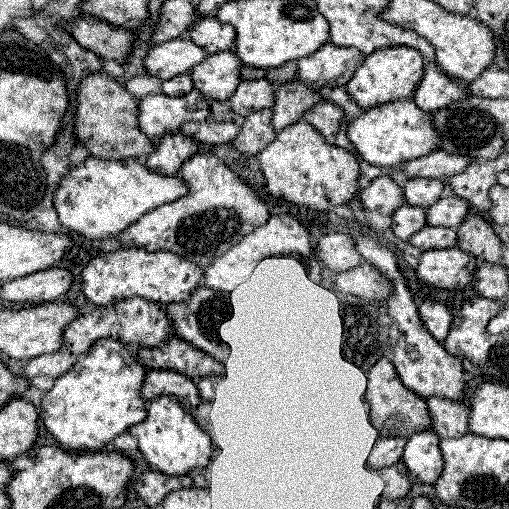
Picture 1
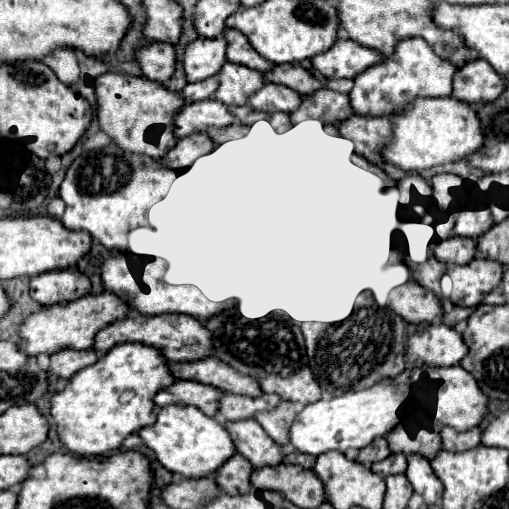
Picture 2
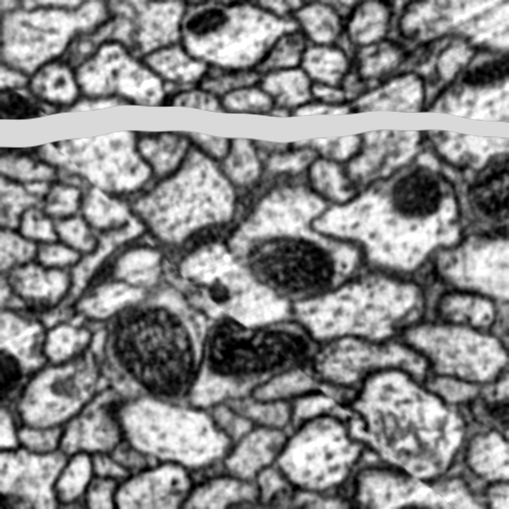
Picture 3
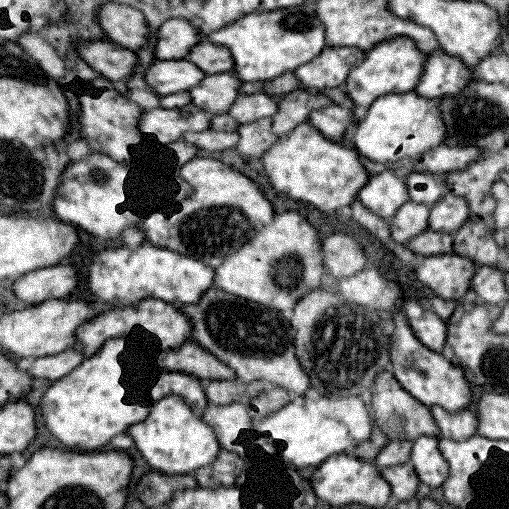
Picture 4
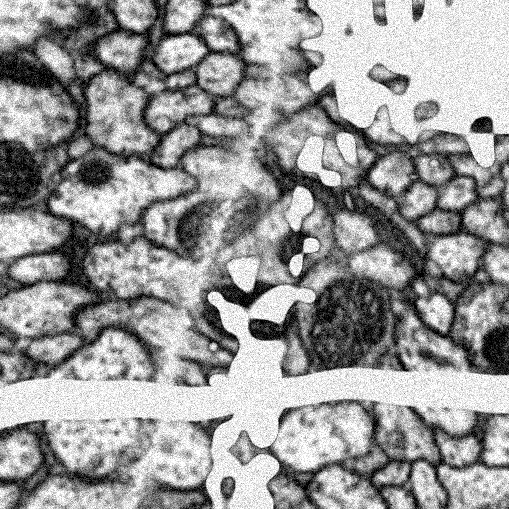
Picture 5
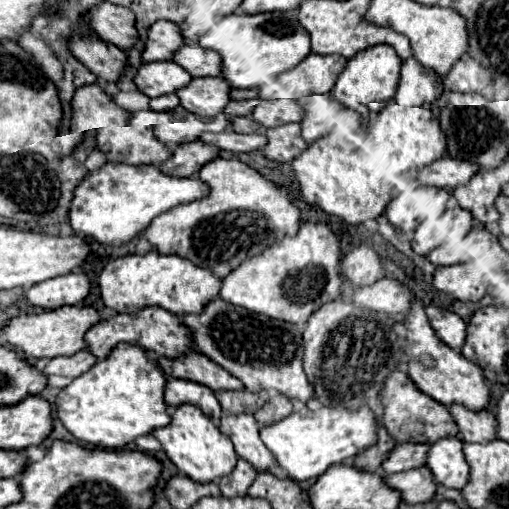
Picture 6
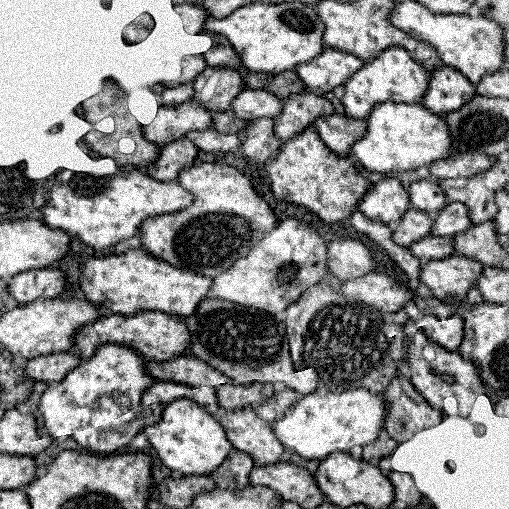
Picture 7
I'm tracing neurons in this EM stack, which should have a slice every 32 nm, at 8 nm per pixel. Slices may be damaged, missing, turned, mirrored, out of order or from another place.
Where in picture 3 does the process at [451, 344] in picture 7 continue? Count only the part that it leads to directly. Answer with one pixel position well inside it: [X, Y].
[62, 344]

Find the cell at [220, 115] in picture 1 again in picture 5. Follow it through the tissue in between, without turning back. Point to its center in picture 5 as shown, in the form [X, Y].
[230, 108]

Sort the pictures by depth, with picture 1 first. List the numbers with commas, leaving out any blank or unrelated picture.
1, 6, 4, 5, 7, 3, 2

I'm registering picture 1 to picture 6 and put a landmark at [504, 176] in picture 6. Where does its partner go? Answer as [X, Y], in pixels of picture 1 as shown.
[503, 167]

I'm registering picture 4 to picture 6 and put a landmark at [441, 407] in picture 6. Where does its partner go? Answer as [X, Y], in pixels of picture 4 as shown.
[421, 405]

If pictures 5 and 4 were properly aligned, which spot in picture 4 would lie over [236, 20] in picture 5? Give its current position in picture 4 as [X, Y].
[236, 43]

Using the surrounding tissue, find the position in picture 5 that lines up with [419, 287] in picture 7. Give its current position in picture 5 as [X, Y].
[429, 265]

